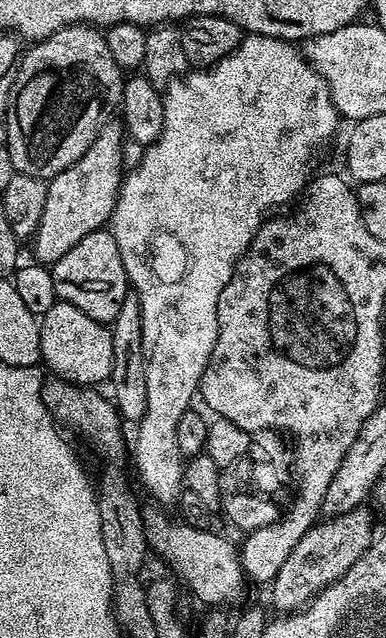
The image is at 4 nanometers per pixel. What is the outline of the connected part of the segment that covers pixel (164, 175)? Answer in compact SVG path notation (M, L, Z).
M246 35L241 45L227 58L215 62L210 68L190 70L174 79L164 89L165 117L163 118L163 134L143 154L138 168L130 171L122 179L121 193L117 196L111 231L119 246L119 254L123 258L125 273L132 291L135 293L141 317L143 318L143 350L145 351L145 377L147 378L147 410L136 425L137 441L131 444L131 460L137 463L137 472L146 490L154 496L161 506L176 505L185 488L185 462L187 457L179 450L178 427L179 418L194 407L193 396L198 395L203 370L207 370L207 362L211 358L211 350L215 350L217 341L217 311L219 310L219 294L223 294L223 286L231 282L237 269L241 255L249 249L253 235L261 225L270 219L284 204L292 205L304 193L306 184L314 175L312 160L317 151L328 142L337 128L339 113L333 105L333 97L329 95L329 83L320 76L305 59L304 51L296 43L271 38L270 36Z

